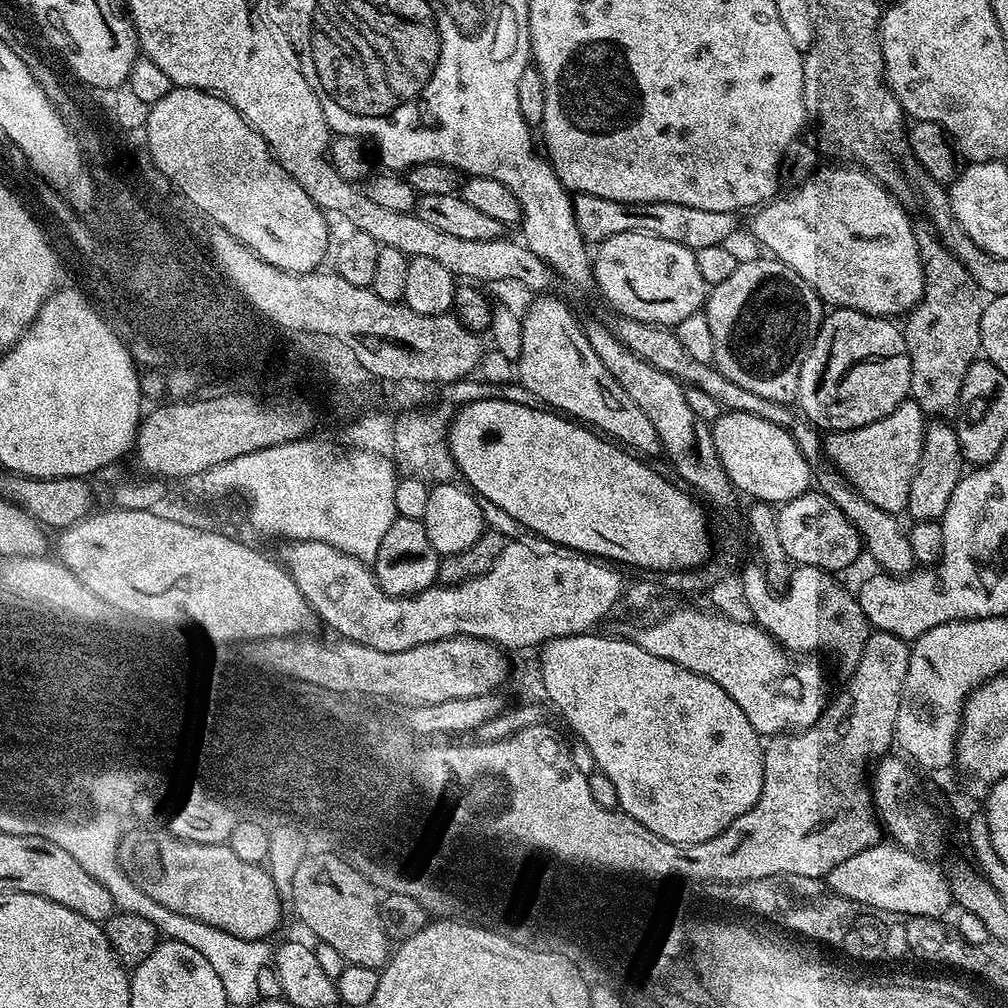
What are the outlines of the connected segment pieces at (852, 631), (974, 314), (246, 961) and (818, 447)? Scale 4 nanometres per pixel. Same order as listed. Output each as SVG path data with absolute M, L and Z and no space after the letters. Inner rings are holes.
M745 563L741 580L746 602L753 611L755 623L764 628L783 648L793 654L829 652L848 674L855 672L866 646L870 625L859 608L857 597L839 584L837 577L826 569L806 565L802 568L804 584L793 582L779 594L772 591L759 563Z
M921 231L918 236L920 261L924 263L924 293L911 312L907 313L902 324L902 331L912 367L911 399L916 401L916 405L925 414L932 414L932 412L948 412L951 408L953 411L959 405L963 380L966 378L971 364L978 359L982 352L980 323L986 300L980 287L974 282L974 278L970 278L970 270L966 270L966 266L962 266L960 259L944 245L943 239L935 231L927 231Z
M122 868L119 872L96 872L100 876L102 886L106 886L107 892L112 899L113 909L129 912L130 914L139 914L141 918L147 918L154 922L157 933L161 937L178 942L186 942L186 946L194 946L214 966L214 974L222 978L222 986L226 994L230 997L231 1003L251 1005L253 1001L260 996L258 990L258 974L270 960L270 948L267 948L265 941L261 940L243 940L234 934L226 934L206 922L200 922L198 918L190 918L186 914L174 914L166 906L162 906L150 898L134 881L124 873Z
M798 410L792 413L792 424L785 424L784 429L791 432L795 439L800 453L806 458L808 464L815 467L814 482L817 489L828 496L834 504L844 512L851 524L858 530L863 541L865 551L881 565L883 571L893 575L906 575L913 571L916 561L907 538L907 533L901 530L893 513L888 513L878 506L874 506L866 498L862 498L860 494L852 487L843 475L831 464L820 466L819 464L825 457L824 440L814 424L807 417L804 417Z

